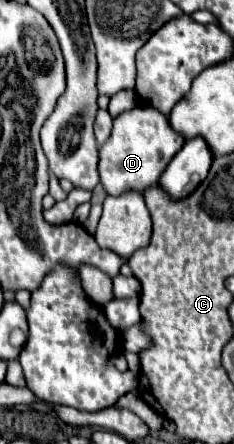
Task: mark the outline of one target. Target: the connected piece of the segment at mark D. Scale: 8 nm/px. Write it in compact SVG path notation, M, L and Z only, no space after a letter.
M139 104L115 118L111 136L101 146L101 160L99 160L101 184L111 196L119 196L125 190L143 192L147 186L157 184L165 166L183 144L185 138L171 128L169 118L163 112L159 112L149 104Z

